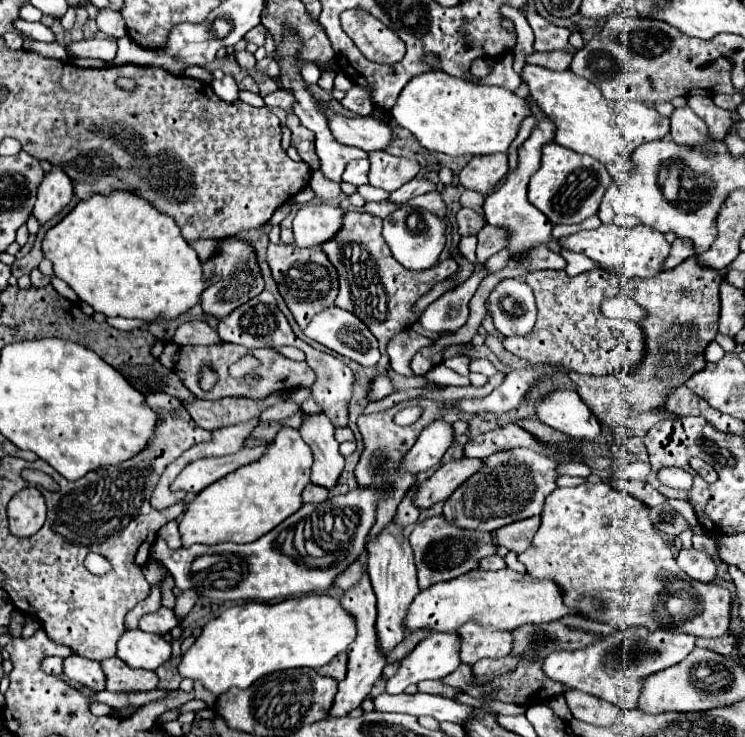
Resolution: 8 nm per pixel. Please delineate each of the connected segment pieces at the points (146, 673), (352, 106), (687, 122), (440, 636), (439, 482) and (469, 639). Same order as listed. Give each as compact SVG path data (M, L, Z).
M111 656L101 662L107 678L107 690L153 690L157 688L157 674L151 670L135 670L127 666L121 658Z
M353 86L347 96L341 100L341 104L349 110L353 110L359 116L369 116L375 104L371 102L371 88L369 86Z
M689 106L675 108L671 114L671 136L679 146L691 146L699 148L705 144L705 140L711 138L707 124L693 114Z
M431 632L403 660L393 678L387 680L387 692L399 694L409 684L421 680L439 680L459 666L459 636L447 632Z
M459 458L459 460L451 460L447 464L443 464L429 480L425 480L419 488L417 488L417 496L415 496L415 504L419 508L429 508L435 502L447 500L455 488L459 488L471 474L483 470L483 460L479 458Z
M465 624L461 628L461 662L475 664L481 658L503 658L511 650L511 634L495 628Z

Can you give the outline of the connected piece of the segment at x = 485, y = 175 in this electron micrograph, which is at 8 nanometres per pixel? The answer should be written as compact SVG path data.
M483 154L483 158L471 158L467 162L459 174L459 180L469 190L489 194L507 174L507 168L507 154Z

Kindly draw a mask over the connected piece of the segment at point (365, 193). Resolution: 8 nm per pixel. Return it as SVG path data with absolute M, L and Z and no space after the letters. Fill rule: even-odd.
M369 184L359 186L357 192L359 192L365 200L387 200L387 196L389 196L389 192L381 190L381 188L373 188L373 186L369 186Z

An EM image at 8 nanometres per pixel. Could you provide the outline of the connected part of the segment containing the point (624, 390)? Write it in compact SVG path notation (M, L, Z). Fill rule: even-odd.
M691 256L675 268L675 280L673 270L667 270L653 278L631 278L621 286L621 296L633 298L649 312L641 322L647 334L647 358L639 370L627 370L609 378L579 372L569 374L579 388L581 400L607 424L619 424L633 412L649 412L655 406L665 406L667 392L685 384L689 376L703 370L707 364L703 352L719 332L719 284L723 282L723 276L711 274L715 272L711 268L697 266L695 258L697 256Z

